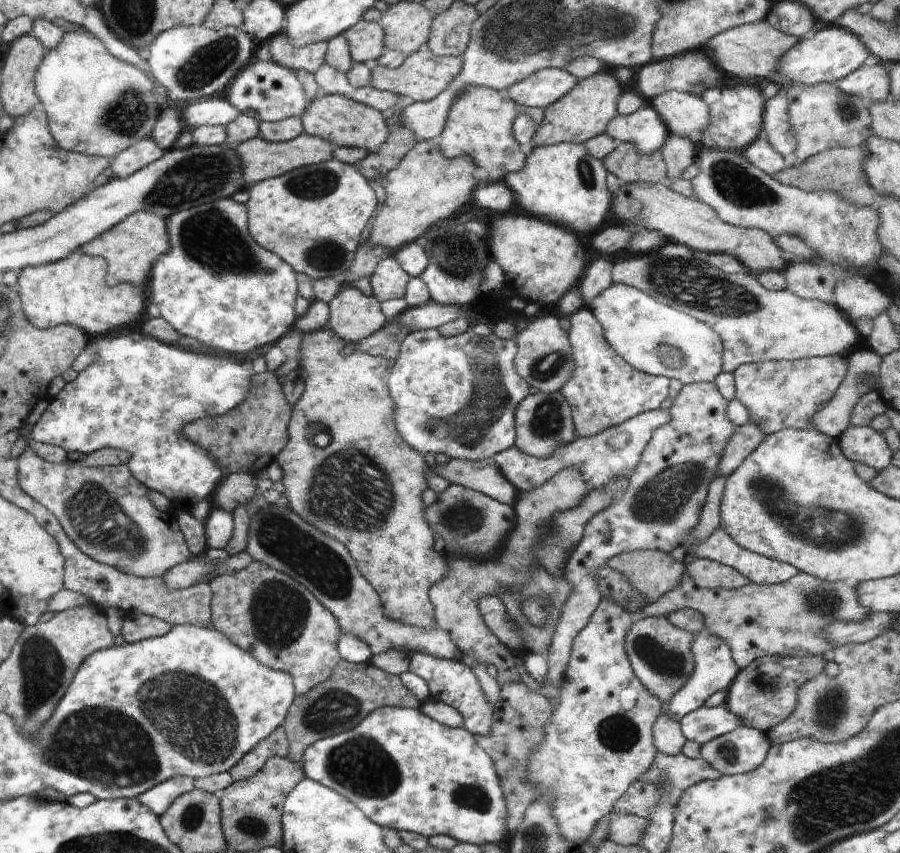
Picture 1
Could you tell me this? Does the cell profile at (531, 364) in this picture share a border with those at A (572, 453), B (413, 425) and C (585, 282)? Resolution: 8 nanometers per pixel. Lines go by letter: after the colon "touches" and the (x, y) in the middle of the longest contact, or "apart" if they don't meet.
A: apart
B: touches (517, 370)
C: apart

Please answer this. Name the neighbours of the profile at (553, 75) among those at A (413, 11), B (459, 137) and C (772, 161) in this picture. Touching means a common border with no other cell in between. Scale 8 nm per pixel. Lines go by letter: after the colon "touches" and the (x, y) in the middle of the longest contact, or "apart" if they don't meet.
A: apart
B: touches (512, 99)
C: apart

